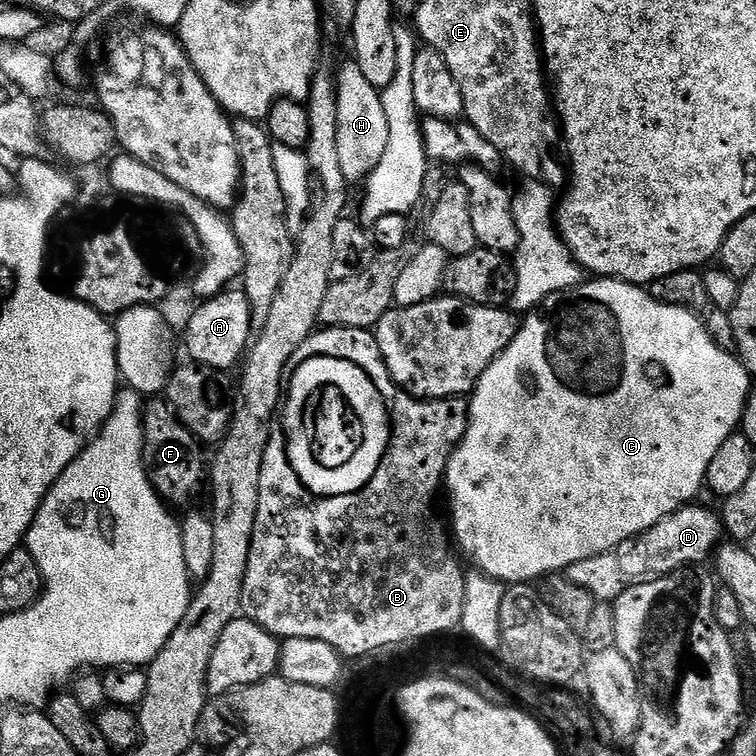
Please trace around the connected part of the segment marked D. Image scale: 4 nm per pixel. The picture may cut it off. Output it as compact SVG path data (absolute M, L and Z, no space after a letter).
M693 502L677 508L674 514L662 518L662 522L650 526L650 530L640 536L622 542L613 552L603 552L594 558L574 562L566 569L568 580L574 582L574 586L582 586L582 590L590 590L597 602L615 602L632 584L654 580L680 568L707 565L704 563L713 559L722 543L721 517L715 511L712 513L698 505Z

